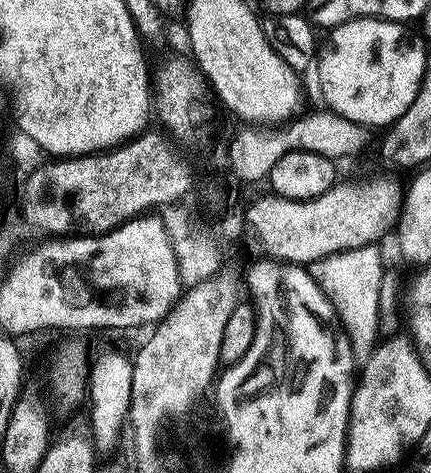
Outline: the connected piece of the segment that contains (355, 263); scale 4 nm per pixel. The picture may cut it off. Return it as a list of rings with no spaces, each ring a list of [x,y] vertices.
[[[368,245],[355,250],[344,250],[339,254],[332,254],[308,263],[307,266],[309,275],[317,281],[319,288],[333,305],[333,314],[341,329],[345,331],[354,359],[361,364],[368,361],[379,345],[377,329],[381,326],[381,285],[385,282],[385,266],[381,263],[381,254],[377,249],[376,245]]]

